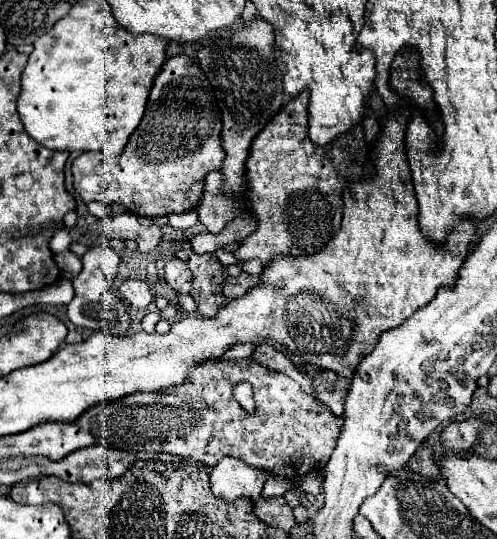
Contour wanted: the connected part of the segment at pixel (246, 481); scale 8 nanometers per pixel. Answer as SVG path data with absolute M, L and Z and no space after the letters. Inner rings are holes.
M224 457L210 473L210 487L218 499L234 501L238 497L258 499L270 473L250 467L240 459Z

